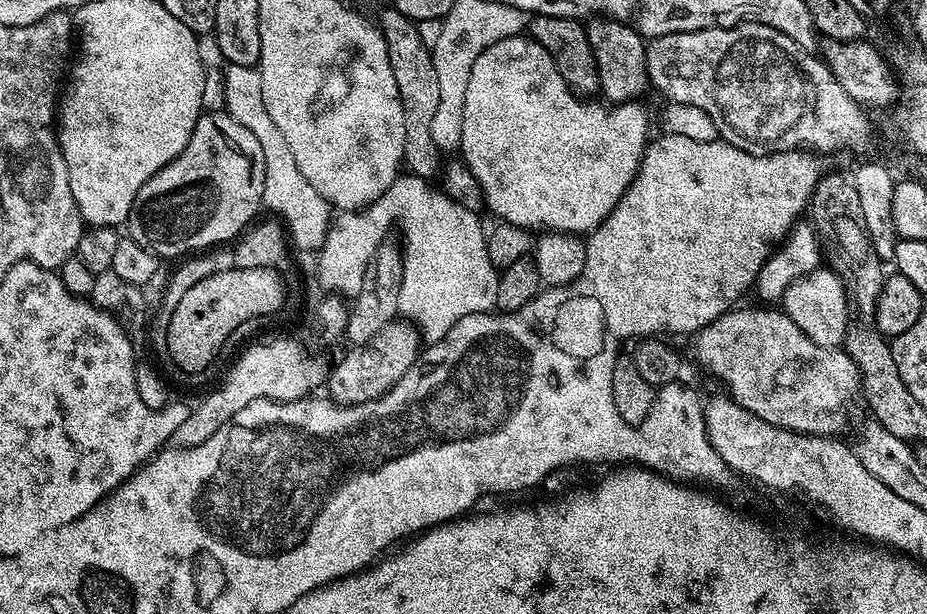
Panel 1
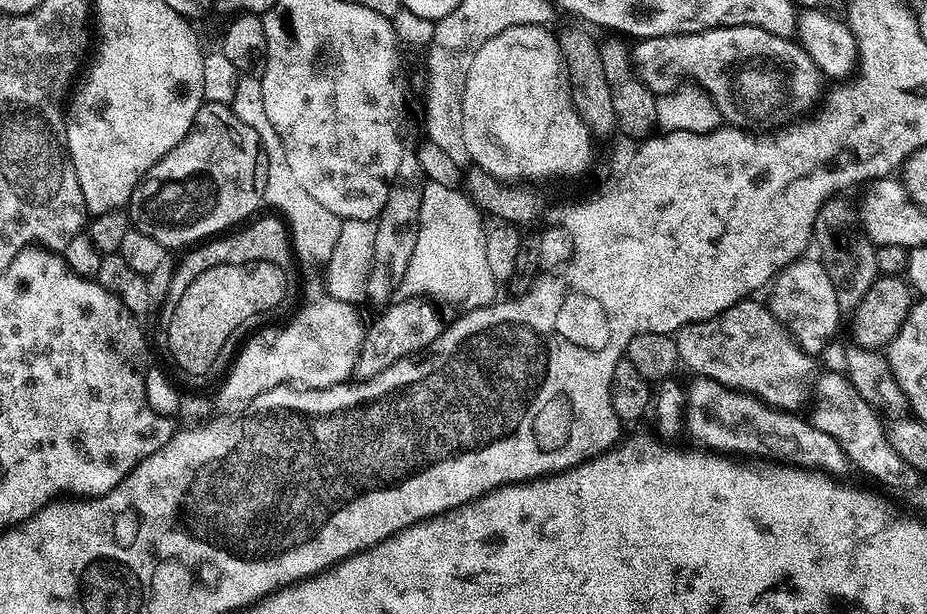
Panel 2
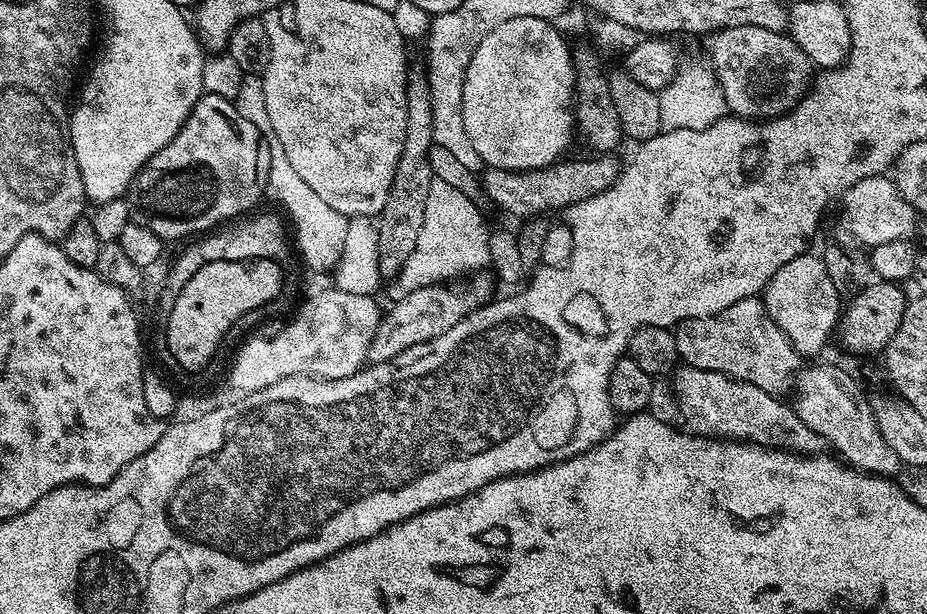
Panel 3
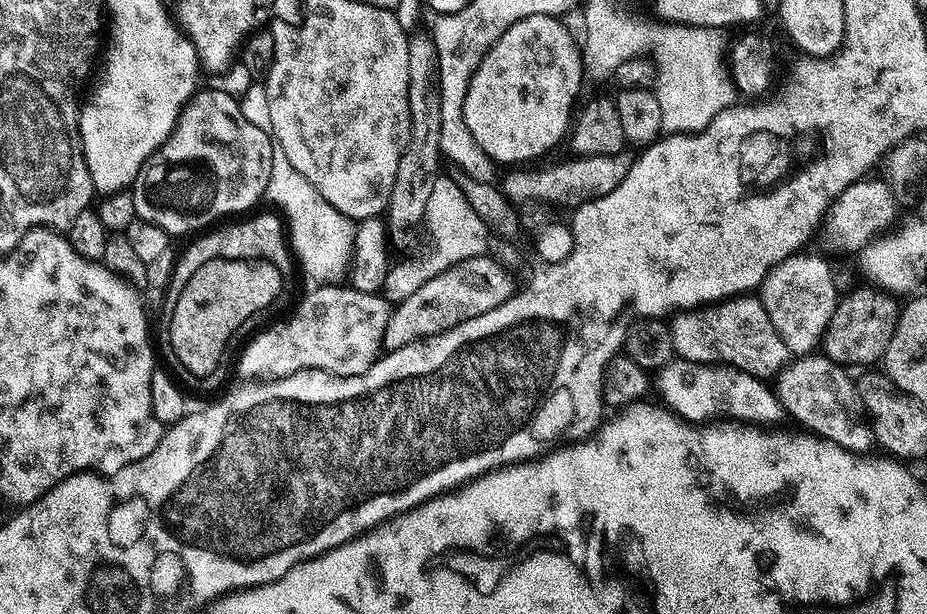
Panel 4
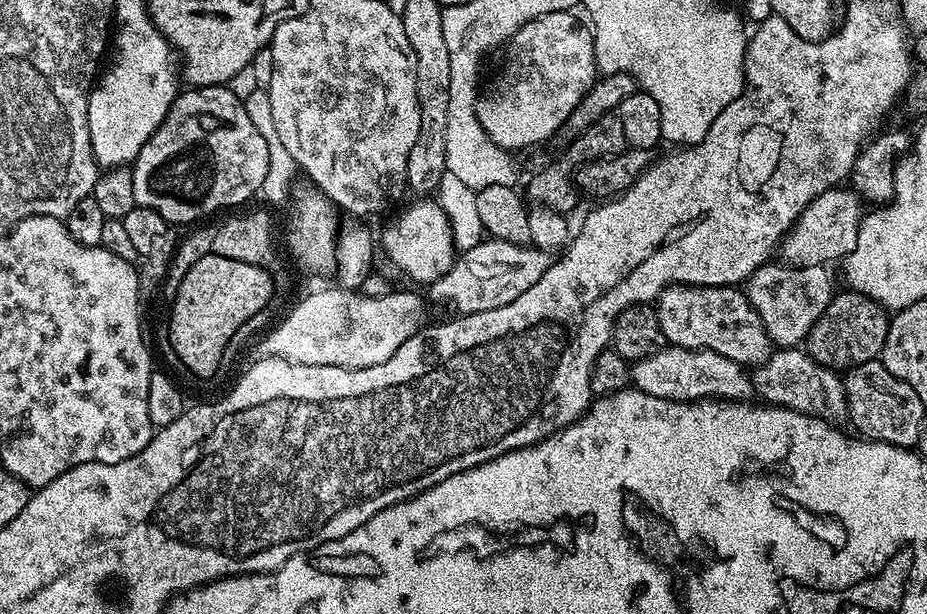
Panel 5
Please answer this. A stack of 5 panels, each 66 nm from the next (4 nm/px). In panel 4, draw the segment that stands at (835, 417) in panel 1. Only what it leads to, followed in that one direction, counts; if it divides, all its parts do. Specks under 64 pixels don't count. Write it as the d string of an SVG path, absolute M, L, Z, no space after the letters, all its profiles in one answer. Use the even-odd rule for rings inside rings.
M752 294L677 311L671 317L670 327L676 356L682 360L729 364L751 376L772 378L790 358L786 342L778 338L778 330L774 330L774 322L770 322L770 314L766 314L762 302Z

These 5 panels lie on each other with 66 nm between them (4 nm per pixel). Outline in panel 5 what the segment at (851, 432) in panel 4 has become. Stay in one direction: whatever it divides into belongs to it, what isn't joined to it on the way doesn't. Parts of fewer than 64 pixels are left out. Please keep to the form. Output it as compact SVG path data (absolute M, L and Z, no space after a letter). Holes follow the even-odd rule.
M799 347L776 348L768 359L751 369L750 375L753 393L761 401L779 408L793 408L811 416L820 416L829 422L840 422L840 419L843 421L847 417L848 403L843 379Z

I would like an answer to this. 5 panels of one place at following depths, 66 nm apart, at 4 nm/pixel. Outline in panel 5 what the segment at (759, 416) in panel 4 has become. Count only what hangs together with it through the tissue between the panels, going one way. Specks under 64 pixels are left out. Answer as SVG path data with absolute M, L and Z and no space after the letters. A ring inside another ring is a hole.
M677 344L665 346L646 358L635 361L630 368L630 380L646 394L667 400L743 400L753 395L751 375L730 358L714 354L714 350L683 348Z

